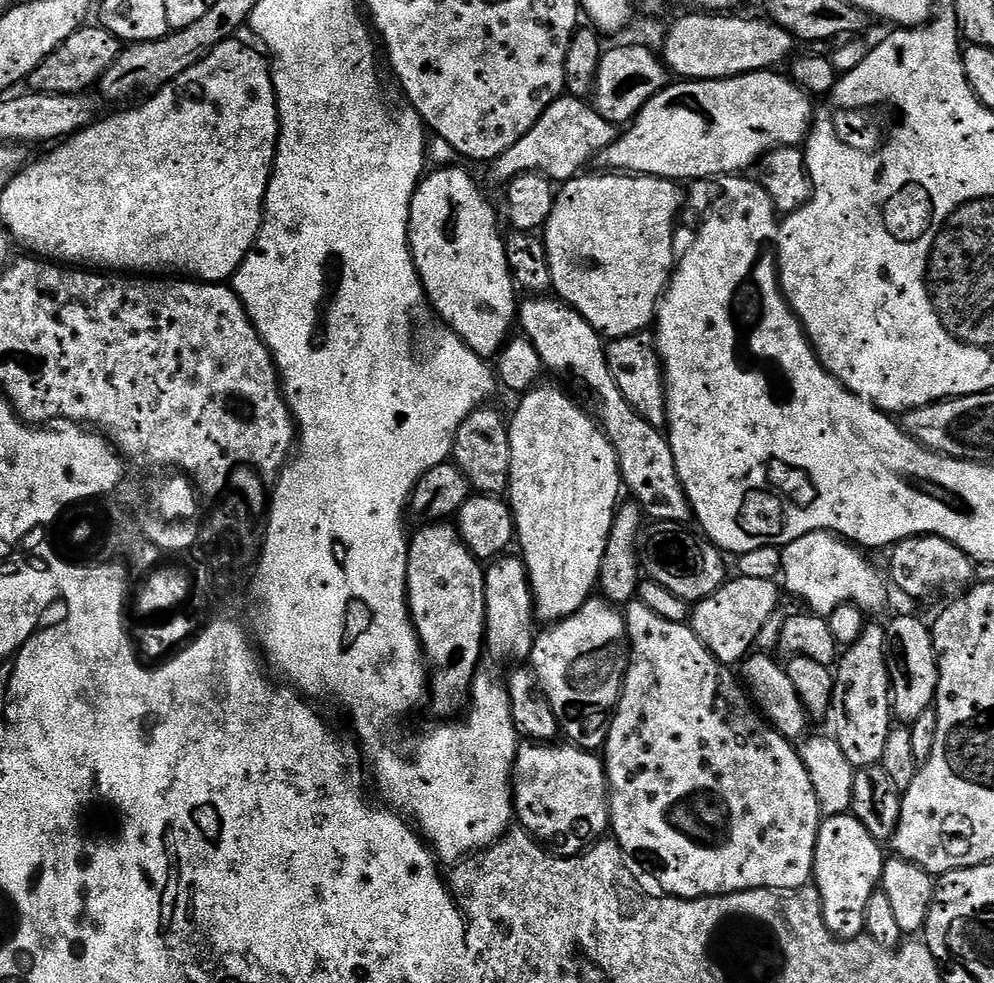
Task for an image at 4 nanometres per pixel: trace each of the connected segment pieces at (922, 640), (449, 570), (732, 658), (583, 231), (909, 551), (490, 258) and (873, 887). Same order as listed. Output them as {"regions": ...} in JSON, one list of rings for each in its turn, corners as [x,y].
{"regions":[[[[896,616],[887,621],[884,630],[884,653],[892,685],[892,714],[901,725],[911,726],[926,709],[936,702],[936,687],[940,665],[934,646],[932,630],[916,616]]],[[[428,522],[420,528],[416,533],[411,533],[408,542],[408,561],[406,562],[406,590],[408,591],[408,612],[412,615],[412,625],[416,627],[416,637],[420,639],[420,647],[424,653],[426,664],[430,672],[430,684],[436,687],[436,693],[432,696],[432,712],[436,718],[452,718],[456,711],[465,707],[466,701],[469,699],[472,690],[472,681],[478,675],[476,667],[480,664],[480,652],[485,651],[486,648],[486,629],[484,626],[484,568],[481,561],[476,559],[474,554],[470,554],[467,547],[465,547],[460,537],[460,531],[456,528],[455,523],[452,522]]],[[[741,575],[729,578],[714,595],[700,600],[691,609],[692,633],[702,642],[702,646],[706,646],[706,650],[710,650],[710,654],[714,654],[721,666],[739,665],[753,651],[752,643],[771,622],[772,615],[780,604],[780,592],[782,593],[781,585],[775,579],[748,578]]],[[[581,174],[556,192],[550,218],[542,229],[542,239],[550,262],[555,295],[569,304],[601,337],[617,340],[637,335],[656,319],[656,310],[678,263],[678,248],[672,241],[672,227],[680,212],[681,185],[657,176],[631,174]]],[[[911,536],[895,545],[891,552],[891,583],[896,583],[912,600],[924,600],[927,596],[938,595],[939,592],[956,594],[973,583],[973,561],[958,546],[946,542],[946,538]]],[[[460,167],[436,168],[420,181],[410,206],[408,247],[412,249],[412,261],[416,264],[430,308],[432,304],[433,310],[444,319],[441,321],[457,332],[462,342],[474,350],[474,354],[492,358],[513,335],[518,320],[518,289],[512,283],[504,253],[505,237],[500,236],[500,228],[496,225],[496,212],[491,202],[480,193],[479,186],[472,181],[471,174]]],[[[850,814],[842,816],[826,816],[821,819],[820,829],[816,835],[816,849],[814,850],[814,862],[812,863],[812,880],[814,881],[814,891],[820,901],[820,913],[826,922],[828,932],[837,940],[852,940],[855,936],[861,935],[865,931],[864,927],[864,911],[866,910],[866,902],[870,900],[873,892],[877,891],[880,883],[880,875],[884,872],[884,861],[886,853],[883,852],[881,841],[875,840],[868,830],[856,818]]]]}

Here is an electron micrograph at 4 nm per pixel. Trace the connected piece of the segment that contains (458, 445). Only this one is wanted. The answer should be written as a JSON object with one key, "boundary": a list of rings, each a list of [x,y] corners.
{"boundary":[[[477,406],[458,426],[451,459],[469,482],[471,491],[486,496],[500,496],[508,491],[510,478],[510,438],[508,424],[492,406]]]}

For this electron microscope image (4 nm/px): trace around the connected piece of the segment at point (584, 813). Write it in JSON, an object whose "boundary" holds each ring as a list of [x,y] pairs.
{"boundary":[[[544,742],[527,743],[521,743],[517,747],[516,760],[512,763],[512,807],[515,819],[518,821],[518,824],[520,820],[519,827],[527,832],[537,844],[547,849],[547,851],[557,856],[578,856],[581,852],[585,851],[586,846],[591,845],[597,838],[603,837],[610,828],[608,822],[608,779],[604,773],[603,759],[595,751],[578,748],[575,744],[567,742],[561,743],[561,748],[552,748],[556,746],[549,746]]]}

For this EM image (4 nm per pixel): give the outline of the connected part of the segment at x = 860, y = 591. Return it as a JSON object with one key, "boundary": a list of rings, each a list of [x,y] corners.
{"boundary":[[[811,532],[784,545],[780,566],[783,587],[805,600],[809,613],[825,618],[843,604],[852,604],[866,614],[880,612],[888,604],[889,585],[886,580],[884,585],[879,570],[863,555],[867,556],[859,547],[831,532]]]}

